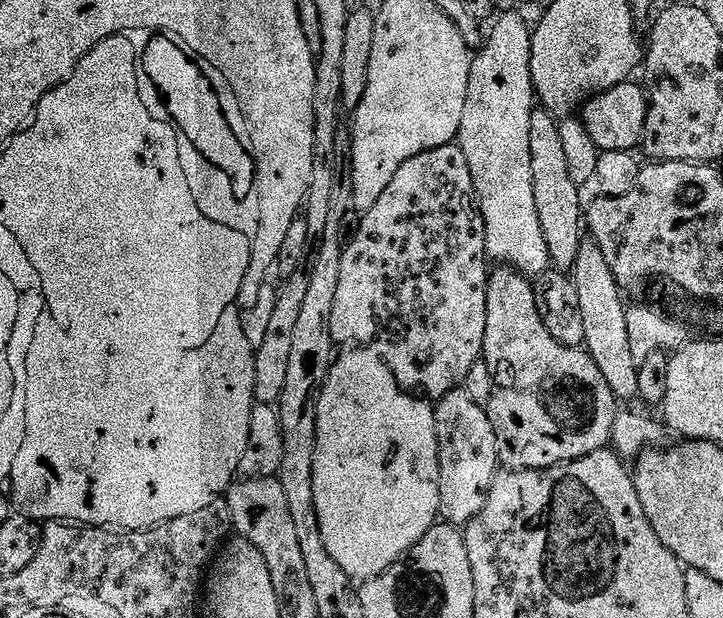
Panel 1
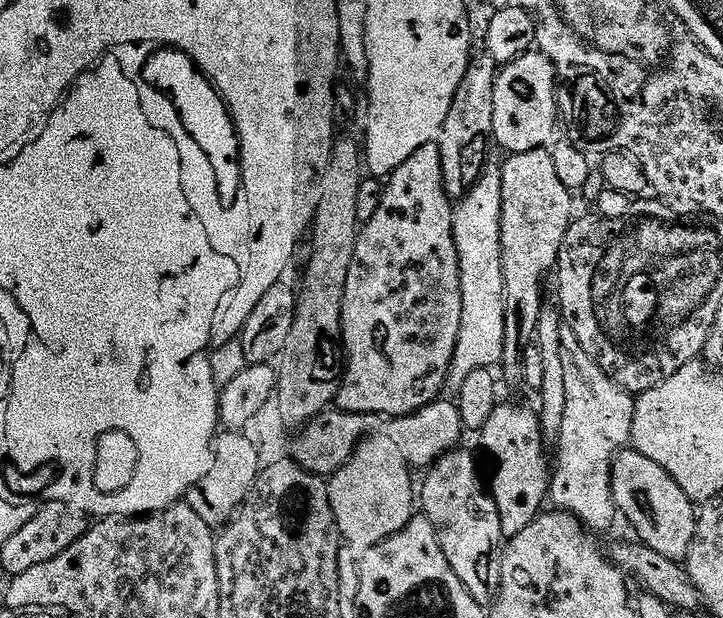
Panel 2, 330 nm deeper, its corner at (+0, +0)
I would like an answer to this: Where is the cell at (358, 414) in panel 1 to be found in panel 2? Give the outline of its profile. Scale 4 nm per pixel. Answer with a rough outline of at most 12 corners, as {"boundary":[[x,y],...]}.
{"boundary":[[369,435],[331,476],[349,545],[381,544],[414,515],[408,463]]}

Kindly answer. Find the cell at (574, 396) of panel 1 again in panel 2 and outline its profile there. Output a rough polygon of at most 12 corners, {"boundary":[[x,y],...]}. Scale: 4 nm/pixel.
{"boundary":[[497,403],[478,432],[496,459],[490,495],[505,538],[549,495],[535,407]]}

